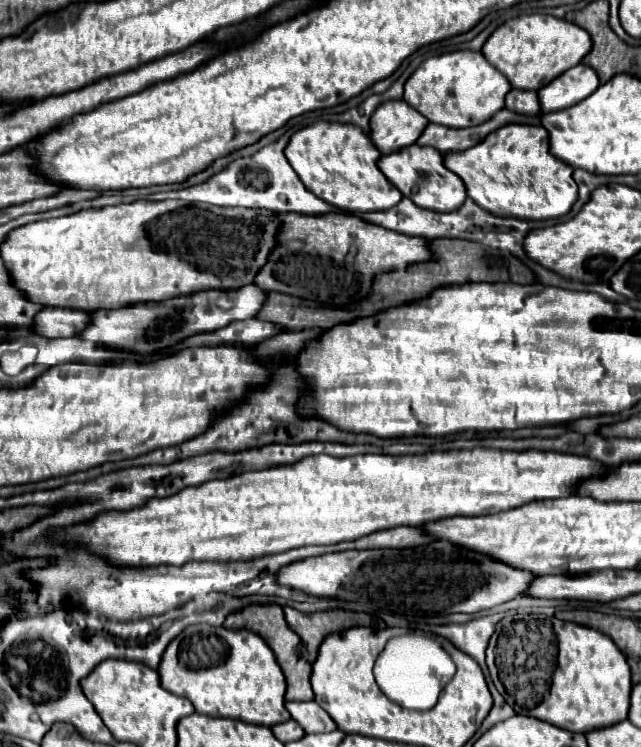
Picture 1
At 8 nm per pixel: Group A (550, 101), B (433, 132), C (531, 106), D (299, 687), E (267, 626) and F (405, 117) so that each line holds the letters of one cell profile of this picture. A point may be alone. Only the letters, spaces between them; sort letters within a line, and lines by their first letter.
A
B
C
D E
F

